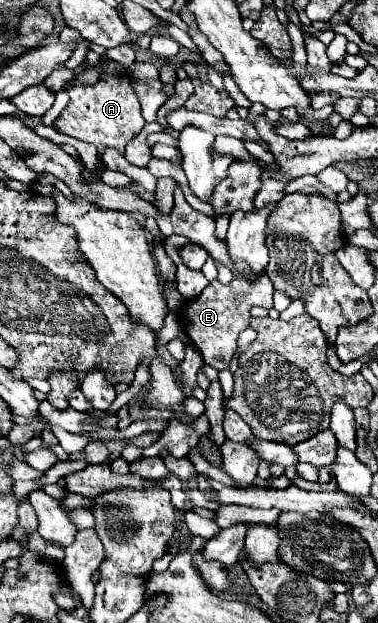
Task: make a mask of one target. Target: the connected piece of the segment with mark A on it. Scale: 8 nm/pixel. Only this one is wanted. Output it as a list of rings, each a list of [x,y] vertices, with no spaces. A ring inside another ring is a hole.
[[[101,74],[95,84],[73,84],[65,92],[69,94],[69,104],[55,120],[55,130],[61,134],[73,136],[81,142],[89,142],[97,146],[99,158],[105,148],[115,148],[117,152],[125,154],[127,142],[141,132],[145,120],[141,116],[141,104],[133,90],[137,80],[129,76],[113,76]]]

